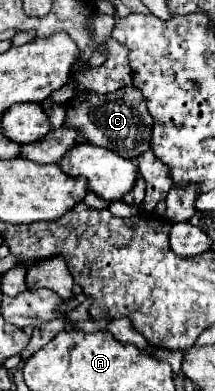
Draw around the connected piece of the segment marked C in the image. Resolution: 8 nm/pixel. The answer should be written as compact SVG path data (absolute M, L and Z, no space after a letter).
M124 86L110 94L82 94L64 104L64 126L78 130L78 140L104 146L122 158L136 158L150 148L150 114L142 104L142 94L134 86Z

